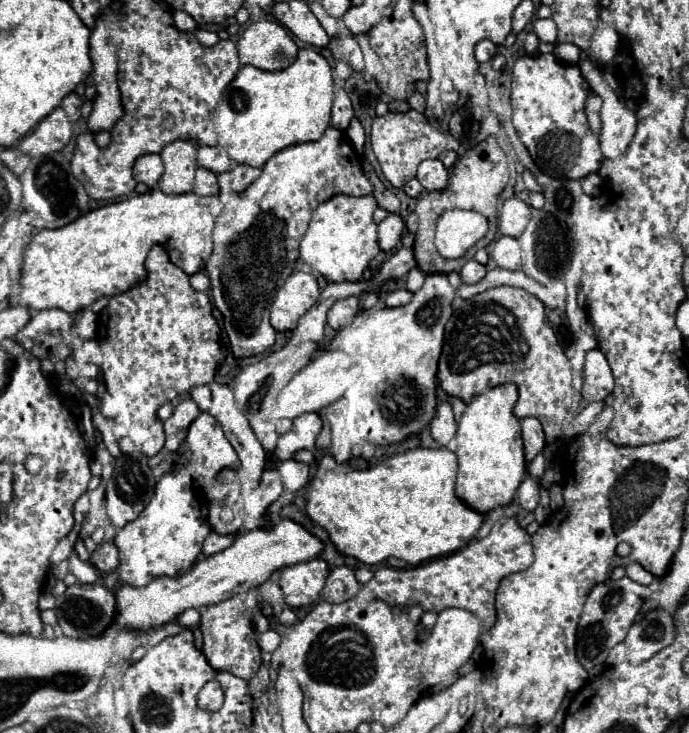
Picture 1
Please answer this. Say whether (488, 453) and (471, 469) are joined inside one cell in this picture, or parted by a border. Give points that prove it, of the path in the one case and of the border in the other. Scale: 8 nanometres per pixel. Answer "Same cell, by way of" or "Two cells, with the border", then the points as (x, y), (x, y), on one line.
Same cell, by way of (479, 467)

